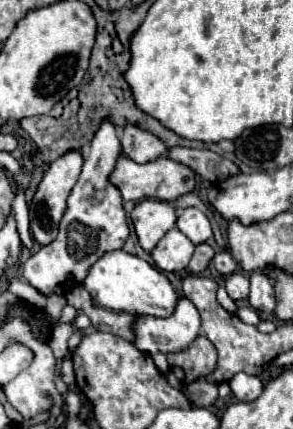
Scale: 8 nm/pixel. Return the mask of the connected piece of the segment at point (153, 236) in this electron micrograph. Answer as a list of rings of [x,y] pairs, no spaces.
[[[144,199],[136,203],[132,211],[132,223],[138,235],[138,243],[150,253],[156,243],[176,225],[176,211],[168,201]]]

